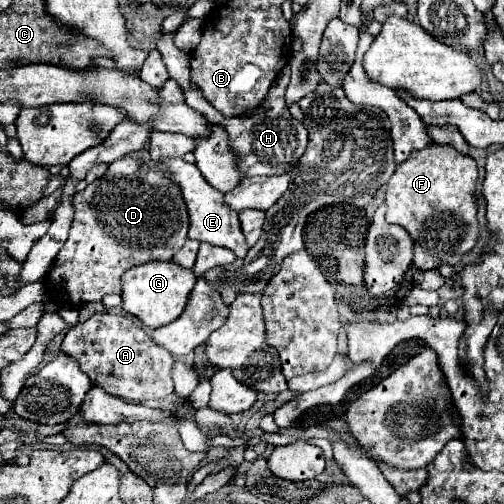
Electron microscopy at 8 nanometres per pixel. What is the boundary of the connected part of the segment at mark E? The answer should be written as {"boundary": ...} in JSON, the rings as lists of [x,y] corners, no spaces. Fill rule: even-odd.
{"boundary":[[[167,159],[167,161],[161,161],[161,163],[165,167],[169,167],[171,175],[175,177],[177,185],[183,191],[183,197],[185,197],[185,203],[187,203],[187,211],[189,211],[189,217],[191,217],[189,239],[195,239],[199,243],[211,243],[211,245],[227,247],[239,259],[243,259],[251,247],[247,247],[247,241],[243,239],[243,231],[241,231],[241,225],[239,225],[239,219],[237,219],[237,213],[231,211],[223,203],[223,193],[219,193],[217,189],[213,189],[203,179],[201,171],[193,163],[185,163],[183,159]]]}

